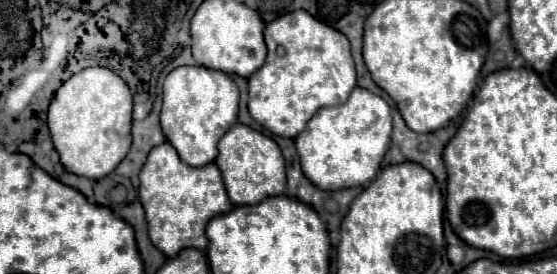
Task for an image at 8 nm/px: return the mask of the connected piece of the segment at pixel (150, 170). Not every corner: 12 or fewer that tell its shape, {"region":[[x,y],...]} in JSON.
{"region":[[168,142],[140,172],[150,240],[168,258],[204,250],[208,220],[234,208],[218,166]]}

